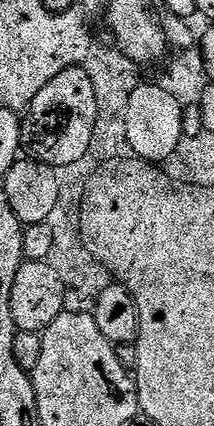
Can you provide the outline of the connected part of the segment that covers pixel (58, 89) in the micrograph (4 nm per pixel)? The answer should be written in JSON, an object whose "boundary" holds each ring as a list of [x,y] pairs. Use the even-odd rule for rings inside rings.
{"boundary":[[[62,70],[58,78],[50,78],[50,82],[46,82],[42,90],[38,90],[34,102],[28,105],[26,115],[22,120],[20,142],[23,151],[31,159],[50,166],[70,167],[80,164],[77,157],[88,147],[96,116],[92,85],[82,72]]]}

